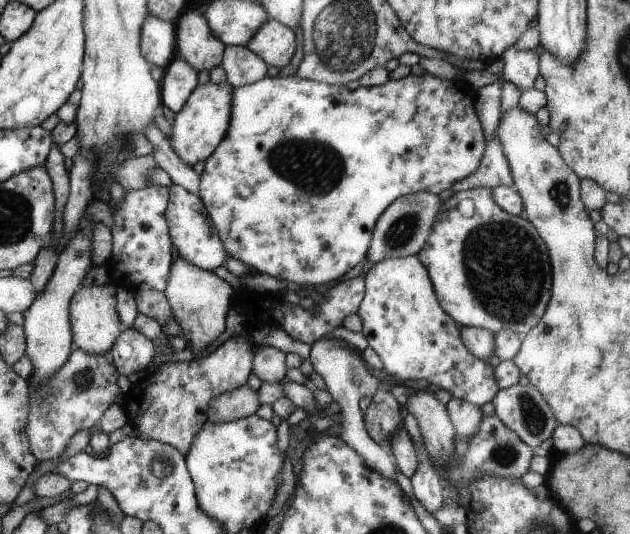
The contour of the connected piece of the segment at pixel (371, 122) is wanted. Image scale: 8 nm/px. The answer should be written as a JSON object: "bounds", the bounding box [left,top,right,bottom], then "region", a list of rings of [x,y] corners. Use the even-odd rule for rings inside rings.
{"bounds":[198,71,486,288],"region":[[[423,71],[423,74],[417,76],[409,74],[396,80],[387,79],[379,86],[358,87],[354,90],[345,88],[345,85],[333,86],[332,84],[324,82],[299,78],[297,75],[281,76],[278,74],[276,77],[268,77],[265,75],[253,84],[234,87],[234,98],[230,114],[230,128],[227,129],[226,136],[223,137],[221,142],[219,142],[214,152],[204,160],[204,168],[200,174],[198,197],[202,199],[203,206],[206,207],[207,210],[207,216],[209,216],[227,255],[249,266],[254,274],[267,274],[267,276],[273,276],[273,278],[277,278],[277,280],[285,280],[285,282],[297,284],[297,286],[301,288],[306,287],[307,285],[327,284],[327,282],[342,280],[342,276],[345,272],[351,270],[357,262],[363,260],[363,256],[366,256],[367,249],[370,248],[370,238],[373,236],[375,221],[378,220],[378,217],[381,216],[382,212],[395,200],[395,198],[418,191],[427,192],[429,194],[439,194],[439,192],[451,188],[455,182],[462,181],[463,178],[469,177],[471,173],[474,173],[475,170],[479,168],[479,165],[482,162],[483,153],[486,150],[486,144],[481,123],[479,122],[479,118],[477,118],[477,112],[475,112],[474,97],[475,90],[473,90],[473,88],[463,79],[455,78],[452,80],[441,80],[425,71]]]}

